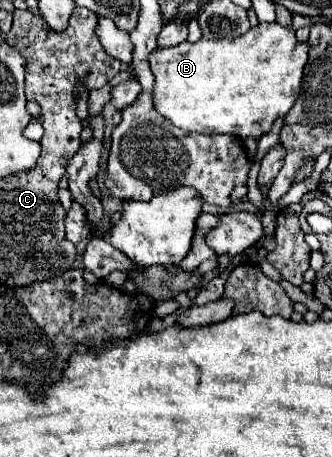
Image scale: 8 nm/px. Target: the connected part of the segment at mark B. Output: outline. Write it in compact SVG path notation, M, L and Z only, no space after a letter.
M259 23L245 35L235 39L199 39L197 43L183 41L177 47L157 49L151 53L151 71L155 75L155 109L175 127L191 133L231 133L239 139L259 139L267 133L275 119L285 117L299 99L303 67L309 57L309 43L299 41L295 31L279 23Z

